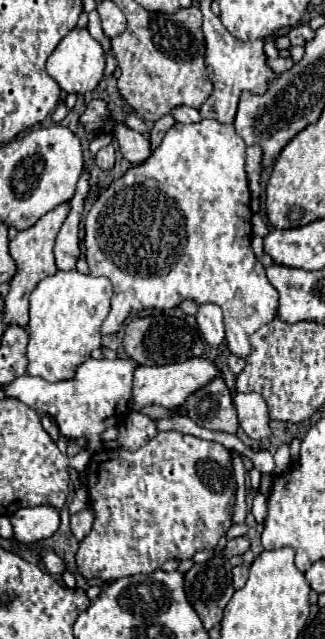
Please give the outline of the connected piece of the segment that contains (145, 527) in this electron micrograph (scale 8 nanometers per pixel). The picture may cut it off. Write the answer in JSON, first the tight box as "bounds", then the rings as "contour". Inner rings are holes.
{"bounds":[77,431,237,581],"contour":[[[163,431],[163,433],[157,433],[157,437],[153,437],[147,445],[143,445],[137,451],[129,451],[129,449],[117,447],[117,449],[101,449],[101,451],[93,453],[85,477],[87,477],[87,491],[89,491],[89,509],[95,513],[95,521],[93,521],[91,533],[81,541],[81,547],[77,551],[77,567],[79,567],[79,573],[85,579],[99,577],[103,581],[115,581],[115,579],[137,575],[137,573],[153,573],[153,571],[157,571],[169,559],[183,561],[183,559],[191,559],[197,551],[213,549],[219,543],[219,539],[225,537],[227,529],[231,527],[231,513],[233,513],[237,483],[235,483],[235,477],[233,477],[231,453],[221,443],[203,441],[203,439],[197,439],[193,435]]]}

